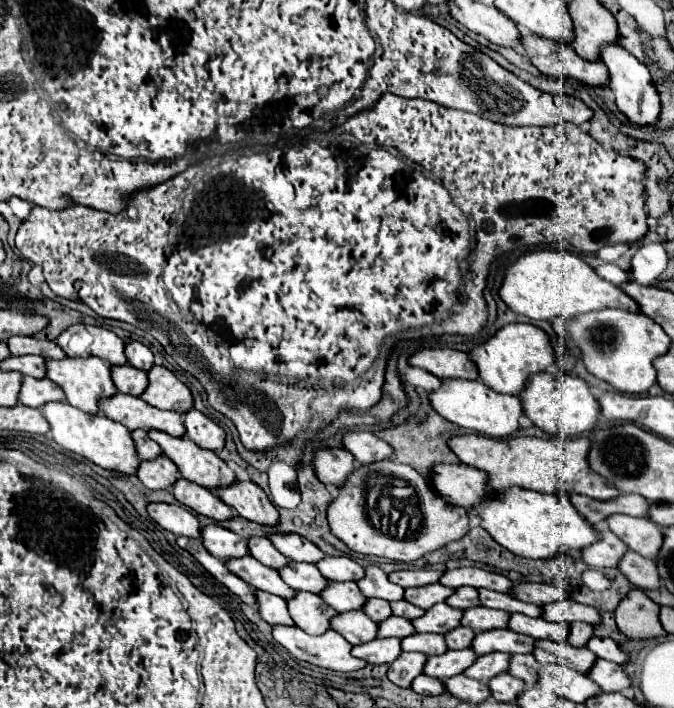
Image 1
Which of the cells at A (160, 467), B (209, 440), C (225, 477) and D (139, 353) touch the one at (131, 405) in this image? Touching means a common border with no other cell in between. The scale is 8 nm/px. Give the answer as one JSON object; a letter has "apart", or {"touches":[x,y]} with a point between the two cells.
{"A":"apart","B":{"touches":[184,425]},"C":{"touches":[166,433]},"D":"apart"}

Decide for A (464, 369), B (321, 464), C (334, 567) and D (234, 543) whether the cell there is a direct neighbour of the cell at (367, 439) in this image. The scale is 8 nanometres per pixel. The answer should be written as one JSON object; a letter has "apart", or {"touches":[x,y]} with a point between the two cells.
{"A":"apart","B":{"touches":[349,453]},"C":"apart","D":"apart"}

